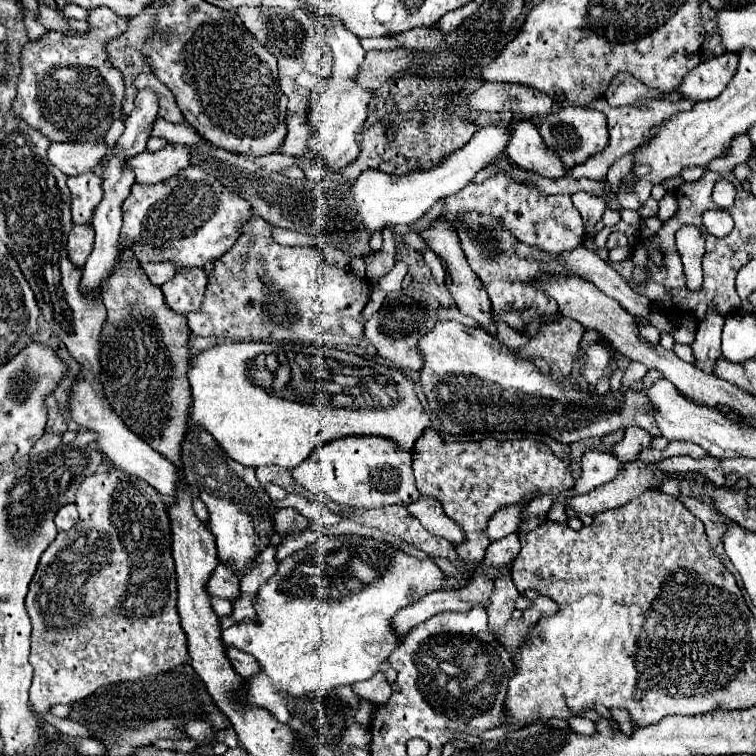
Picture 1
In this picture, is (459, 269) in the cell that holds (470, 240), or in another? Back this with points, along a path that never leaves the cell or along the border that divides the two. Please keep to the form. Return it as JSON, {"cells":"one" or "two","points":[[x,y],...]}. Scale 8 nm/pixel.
{"cells":"two","points":[[455,228],[460,238],[462,251],[464,251],[472,271],[476,273],[484,284],[496,318]]}

